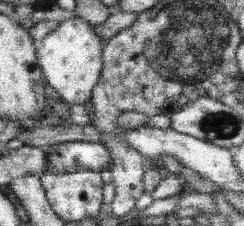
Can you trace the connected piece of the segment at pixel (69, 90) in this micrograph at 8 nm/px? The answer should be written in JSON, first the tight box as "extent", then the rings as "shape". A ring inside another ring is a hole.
{"extent":[39,17,107,106],"shape":[[[81,17],[60,22],[39,42],[39,65],[48,79],[49,86],[66,103],[72,106],[84,105],[91,100],[102,76],[103,53],[107,42],[96,33],[96,25]]]}

